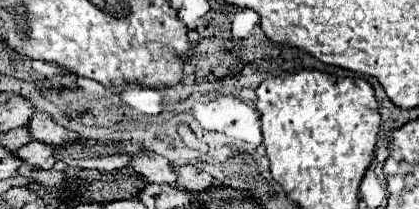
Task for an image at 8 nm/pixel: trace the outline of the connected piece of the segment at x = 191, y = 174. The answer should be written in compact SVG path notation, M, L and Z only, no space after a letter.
M182 166L178 170L178 188L196 192L196 190L206 190L210 188L214 182L214 178L202 170L198 170L196 166Z

